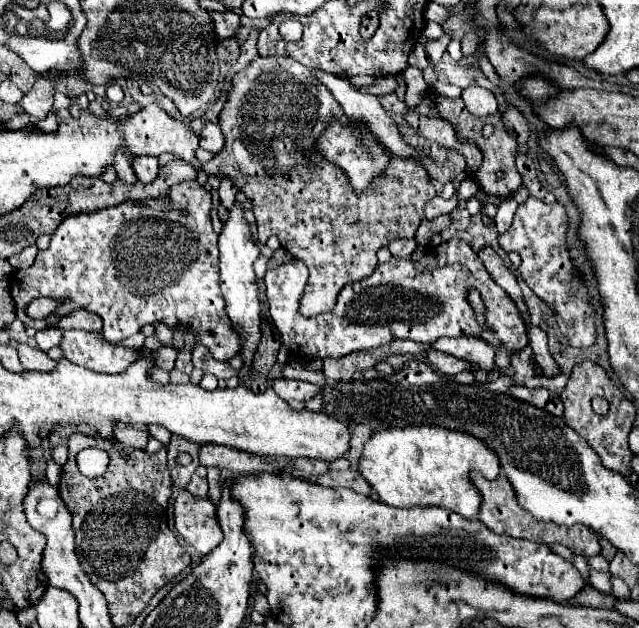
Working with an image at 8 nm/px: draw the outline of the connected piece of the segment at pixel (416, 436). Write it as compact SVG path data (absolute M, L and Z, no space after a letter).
M409 426L409 428L389 428L375 432L363 448L361 456L361 474L373 486L379 500L395 508L413 508L413 506L441 506L451 512L461 514L463 518L475 518L483 502L481 492L469 478L469 472L477 470L485 478L495 480L501 472L501 464L495 452L489 452L481 440L465 436L465 432L449 432L447 428L429 428L429 426Z

